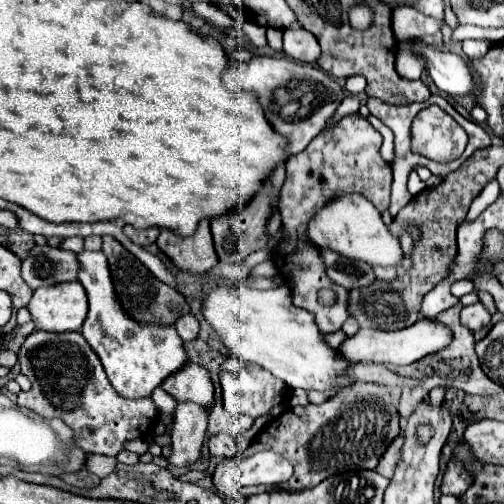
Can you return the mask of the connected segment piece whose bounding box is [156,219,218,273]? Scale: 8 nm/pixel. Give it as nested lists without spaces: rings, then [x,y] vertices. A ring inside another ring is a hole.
[[[202,221],[192,237],[176,237],[170,231],[160,231],[160,237],[156,241],[160,251],[172,259],[172,263],[188,273],[206,273],[216,263],[216,251],[212,245],[212,233],[210,233],[210,221]]]

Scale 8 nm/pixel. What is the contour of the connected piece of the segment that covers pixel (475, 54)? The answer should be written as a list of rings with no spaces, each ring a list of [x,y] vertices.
[[[466,39],[464,41],[464,53],[468,55],[468,59],[480,59],[486,55],[486,51],[490,49],[490,45],[486,41],[476,41],[476,39]]]

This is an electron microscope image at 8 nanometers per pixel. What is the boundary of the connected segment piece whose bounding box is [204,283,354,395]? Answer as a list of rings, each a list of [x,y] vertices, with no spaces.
[[[210,283],[204,301],[204,317],[218,331],[232,355],[264,367],[292,389],[300,387],[336,395],[340,389],[352,385],[348,369],[354,363],[346,361],[338,349],[324,341],[312,313],[294,307],[290,289],[284,285],[270,291],[258,291],[240,285]]]

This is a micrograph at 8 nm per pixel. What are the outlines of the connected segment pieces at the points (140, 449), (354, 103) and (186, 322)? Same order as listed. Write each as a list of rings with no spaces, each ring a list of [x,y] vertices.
[[[138,437],[138,439],[126,441],[126,443],[124,443],[124,449],[128,449],[128,451],[134,451],[134,453],[138,453],[138,455],[144,455],[144,453],[148,451],[148,439],[144,439],[144,437]]]
[[[348,95],[342,103],[340,103],[340,107],[336,109],[336,113],[334,113],[334,117],[328,121],[328,127],[332,127],[332,125],[336,125],[342,117],[346,117],[346,115],[352,115],[352,113],[358,113],[358,109],[360,109],[360,101],[358,101],[358,97],[352,97],[352,95]]]
[[[192,313],[182,315],[176,321],[176,331],[182,337],[182,341],[194,341],[198,337],[198,321],[196,321],[196,317]]]

